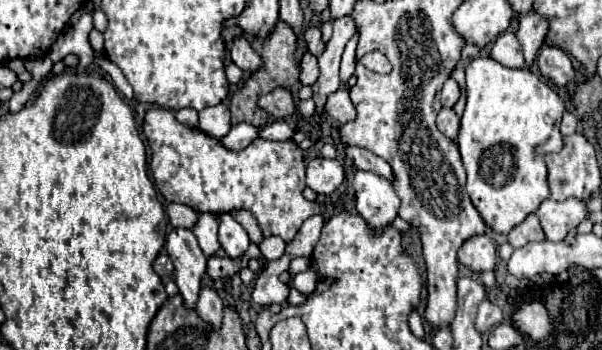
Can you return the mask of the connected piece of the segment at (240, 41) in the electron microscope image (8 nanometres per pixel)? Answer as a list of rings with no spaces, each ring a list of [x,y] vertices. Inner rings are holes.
[[[244,36],[234,40],[234,44],[230,48],[230,56],[238,68],[242,68],[244,72],[250,72],[250,74],[254,74],[254,70],[258,70],[258,66],[262,66],[262,58],[258,58],[258,52],[250,46],[250,42]]]

